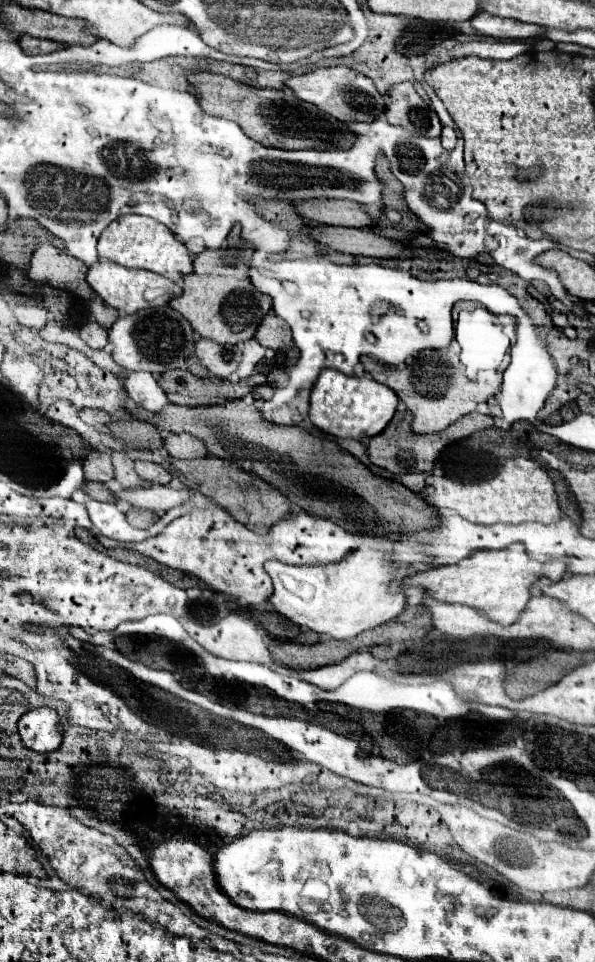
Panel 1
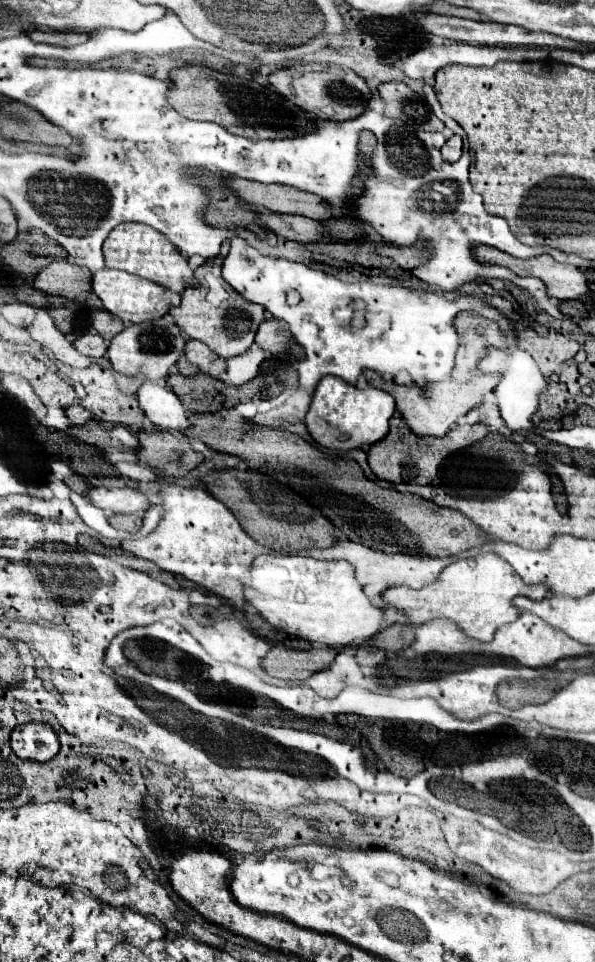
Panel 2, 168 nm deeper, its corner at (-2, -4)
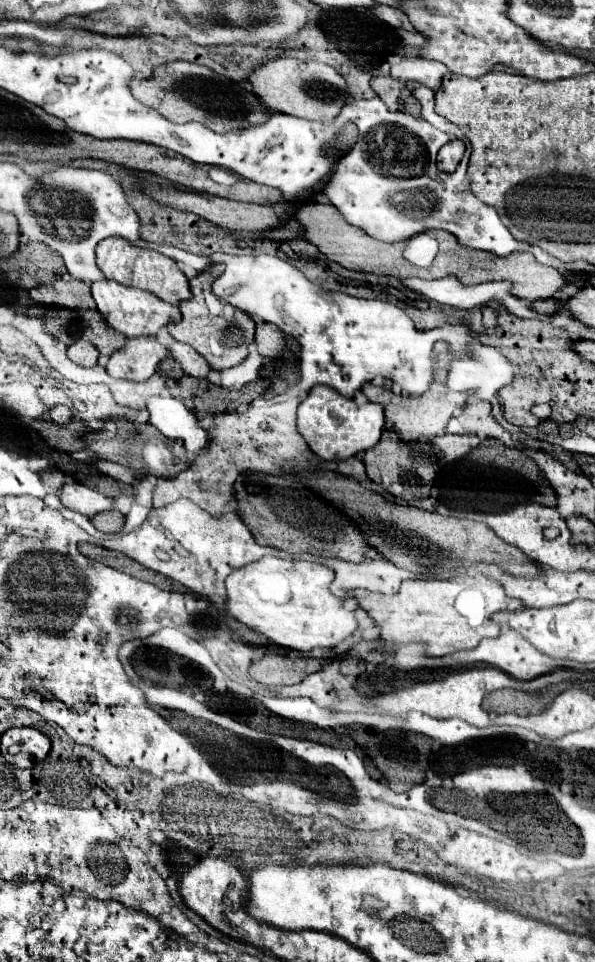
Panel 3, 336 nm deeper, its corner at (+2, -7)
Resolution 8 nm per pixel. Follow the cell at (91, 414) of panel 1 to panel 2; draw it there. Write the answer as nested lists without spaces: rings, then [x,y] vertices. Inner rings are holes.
[[[68,406],[66,416],[70,418],[72,424],[86,424],[90,420],[90,412],[86,408],[80,408],[80,406]]]

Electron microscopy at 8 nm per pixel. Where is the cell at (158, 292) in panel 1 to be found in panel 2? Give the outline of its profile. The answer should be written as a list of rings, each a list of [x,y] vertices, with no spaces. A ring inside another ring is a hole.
[[[100,270],[94,274],[92,280],[92,288],[96,292],[96,296],[102,300],[104,308],[118,316],[124,324],[142,324],[142,322],[152,322],[162,318],[172,306],[180,306],[180,294],[166,290],[164,286],[158,286],[154,282],[148,282],[146,278],[134,276],[134,274],[126,274],[122,270]]]

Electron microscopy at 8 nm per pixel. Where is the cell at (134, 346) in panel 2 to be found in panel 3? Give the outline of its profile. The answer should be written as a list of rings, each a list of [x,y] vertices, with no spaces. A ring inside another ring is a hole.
[[[136,337],[128,339],[120,351],[114,351],[106,363],[106,371],[114,379],[128,381],[148,381],[158,363],[168,357],[168,347],[158,343],[156,337]]]

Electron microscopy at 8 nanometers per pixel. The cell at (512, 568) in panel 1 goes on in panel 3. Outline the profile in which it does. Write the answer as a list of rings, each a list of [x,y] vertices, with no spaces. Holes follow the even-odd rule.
[[[456,575],[450,579],[410,579],[404,581],[396,595],[352,591],[362,609],[366,609],[380,627],[380,639],[392,643],[422,641],[428,645],[428,655],[440,657],[462,649],[474,649],[484,637],[496,637],[500,625],[492,621],[492,615],[508,609],[518,611],[524,607],[520,599],[504,595],[504,587],[496,579],[478,575]]]

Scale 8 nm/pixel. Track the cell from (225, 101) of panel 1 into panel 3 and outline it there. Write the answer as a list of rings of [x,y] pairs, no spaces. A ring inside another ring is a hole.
[[[172,61],[154,69],[152,79],[130,83],[136,99],[156,109],[172,123],[198,121],[216,133],[230,133],[236,129],[256,127],[268,121],[268,107],[260,103],[260,97],[254,95],[248,83],[236,83],[228,77],[214,73],[212,69],[188,61]]]

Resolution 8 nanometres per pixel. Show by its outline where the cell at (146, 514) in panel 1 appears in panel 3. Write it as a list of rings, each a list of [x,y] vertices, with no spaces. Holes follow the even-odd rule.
[[[108,511],[108,513],[98,513],[92,517],[92,523],[98,531],[102,533],[118,533],[124,529],[124,515],[120,511]]]

